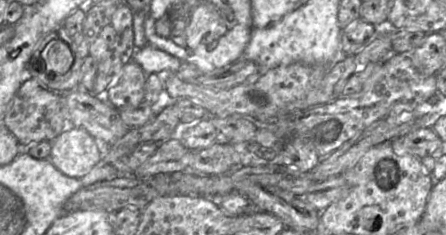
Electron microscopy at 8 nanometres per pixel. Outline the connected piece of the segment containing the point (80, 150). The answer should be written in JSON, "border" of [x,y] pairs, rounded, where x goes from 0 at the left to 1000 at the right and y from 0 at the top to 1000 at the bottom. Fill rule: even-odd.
{"border":[[[157,532],[114,613],[110,677],[148,749],[182,762],[226,685],[226,613],[188,549]]]}

